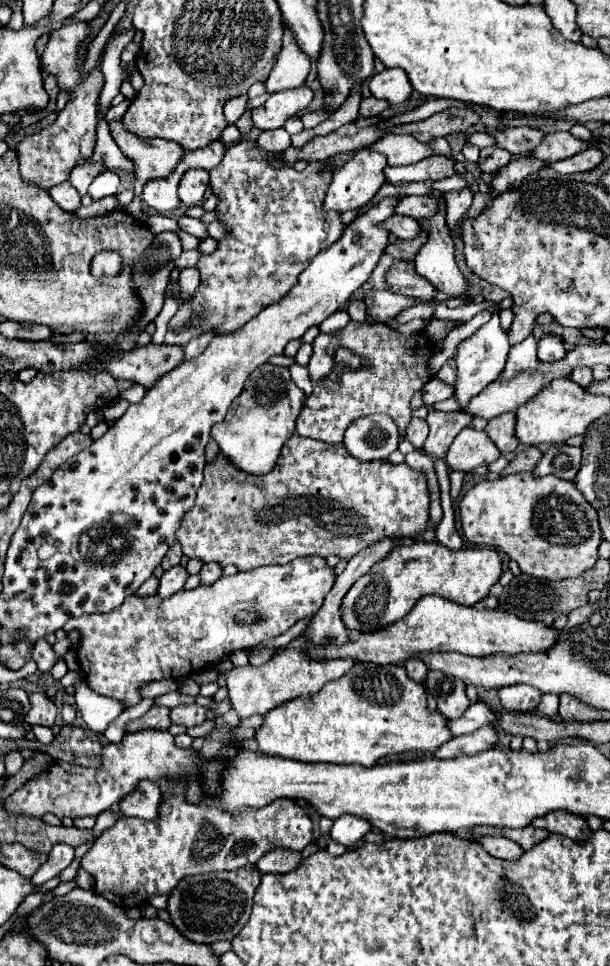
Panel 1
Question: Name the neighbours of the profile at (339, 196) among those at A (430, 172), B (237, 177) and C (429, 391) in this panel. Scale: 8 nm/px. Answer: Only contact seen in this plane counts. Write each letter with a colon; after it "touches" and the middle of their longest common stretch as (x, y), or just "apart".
A: touches (383, 174)
B: touches (324, 198)
C: apart

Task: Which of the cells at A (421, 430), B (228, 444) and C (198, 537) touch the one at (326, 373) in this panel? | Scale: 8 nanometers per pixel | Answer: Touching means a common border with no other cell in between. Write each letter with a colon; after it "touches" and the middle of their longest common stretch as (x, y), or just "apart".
A: touches (406, 426)
B: touches (301, 412)
C: touches (316, 439)

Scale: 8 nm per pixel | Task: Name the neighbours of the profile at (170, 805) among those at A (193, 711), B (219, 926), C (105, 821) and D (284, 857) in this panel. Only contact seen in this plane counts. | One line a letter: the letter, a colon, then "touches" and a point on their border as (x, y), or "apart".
A: apart
B: touches (207, 872)
C: touches (107, 827)
D: touches (275, 849)

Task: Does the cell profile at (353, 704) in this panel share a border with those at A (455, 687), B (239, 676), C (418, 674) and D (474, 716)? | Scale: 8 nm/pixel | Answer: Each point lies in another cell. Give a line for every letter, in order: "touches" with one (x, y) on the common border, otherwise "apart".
A: touches (442, 714)
B: touches (313, 693)
C: touches (409, 676)
D: touches (448, 728)

